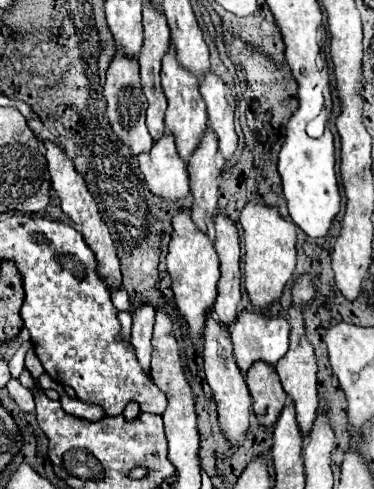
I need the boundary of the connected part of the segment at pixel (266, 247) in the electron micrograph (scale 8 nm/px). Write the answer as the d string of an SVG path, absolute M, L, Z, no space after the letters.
M250 202L240 212L240 224L244 230L244 286L252 308L260 312L280 302L286 282L294 274L296 266L296 224L286 222L280 214L260 202Z

